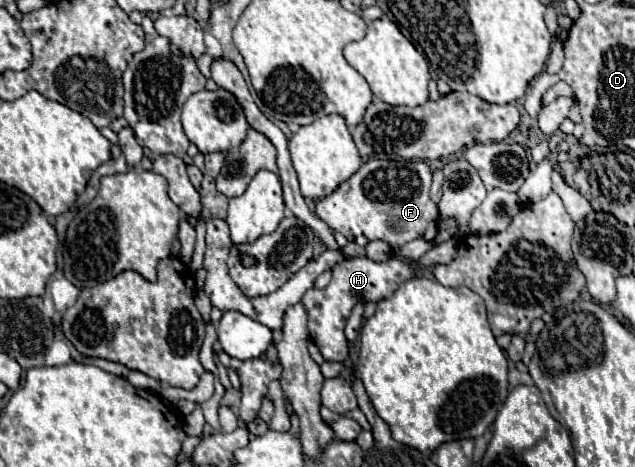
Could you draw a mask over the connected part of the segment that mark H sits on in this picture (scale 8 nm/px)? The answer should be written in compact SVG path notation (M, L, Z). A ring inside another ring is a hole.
M396 254L392 258L388 258L386 262L374 262L366 256L340 260L332 268L330 284L322 290L310 288L310 292L306 292L306 296L302 298L302 304L308 312L310 336L316 342L316 346L320 348L322 356L326 360L338 360L338 362L348 360L348 340L344 336L344 326L346 326L346 320L348 320L352 308L358 302L368 304L368 302L378 302L378 300L390 298L402 282L412 280L414 276L416 276L414 266L406 258L396 256Z

